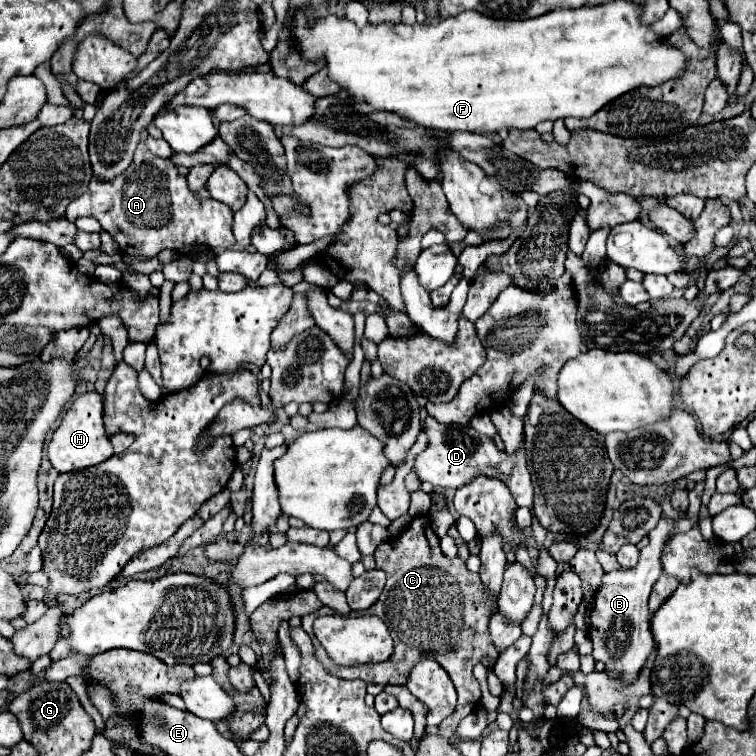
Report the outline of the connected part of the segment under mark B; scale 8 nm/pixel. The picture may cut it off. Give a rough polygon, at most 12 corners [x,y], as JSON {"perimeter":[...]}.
{"perimeter":[[662,518],[630,570],[602,578],[590,612],[594,660],[624,682],[654,638],[648,598],[674,530]]}

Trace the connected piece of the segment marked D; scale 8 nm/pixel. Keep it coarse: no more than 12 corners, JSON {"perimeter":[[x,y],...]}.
{"perimeter":[[426,416],[414,472],[436,488],[476,476],[504,482],[530,508],[524,444],[514,452],[470,426]]}

